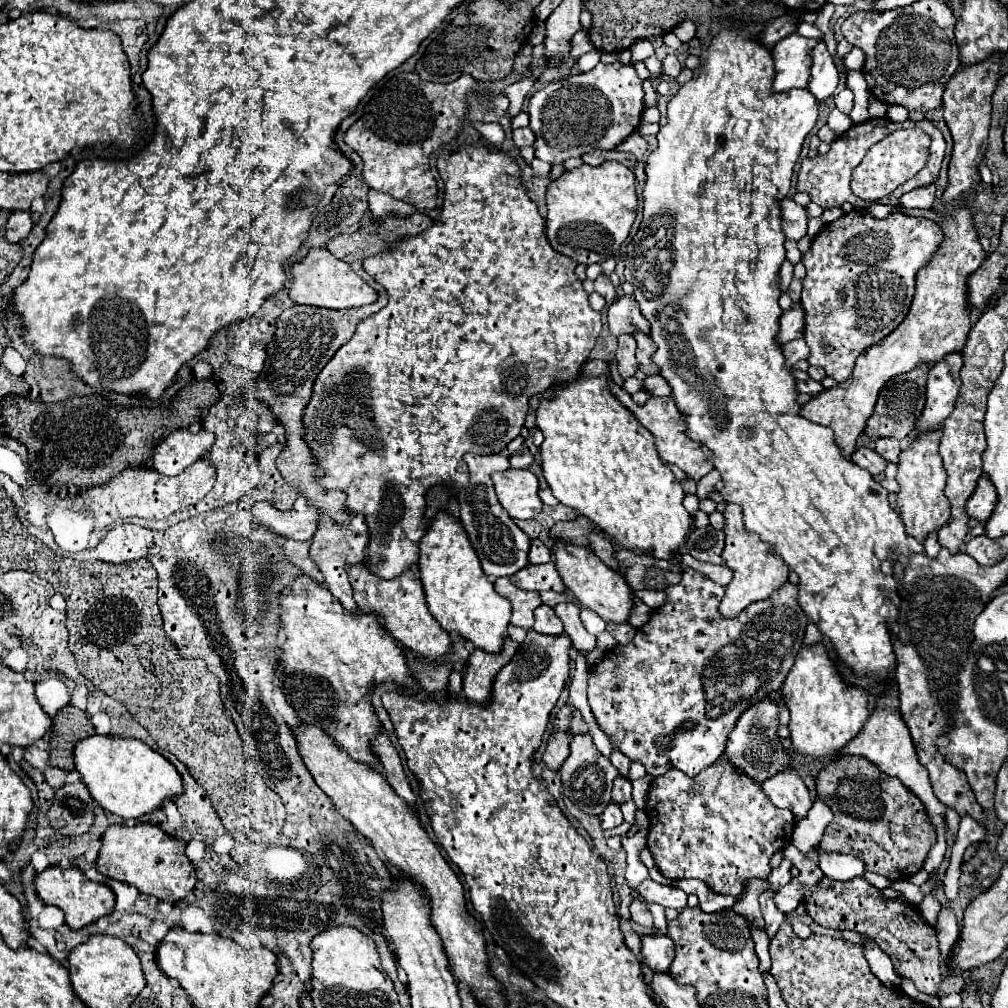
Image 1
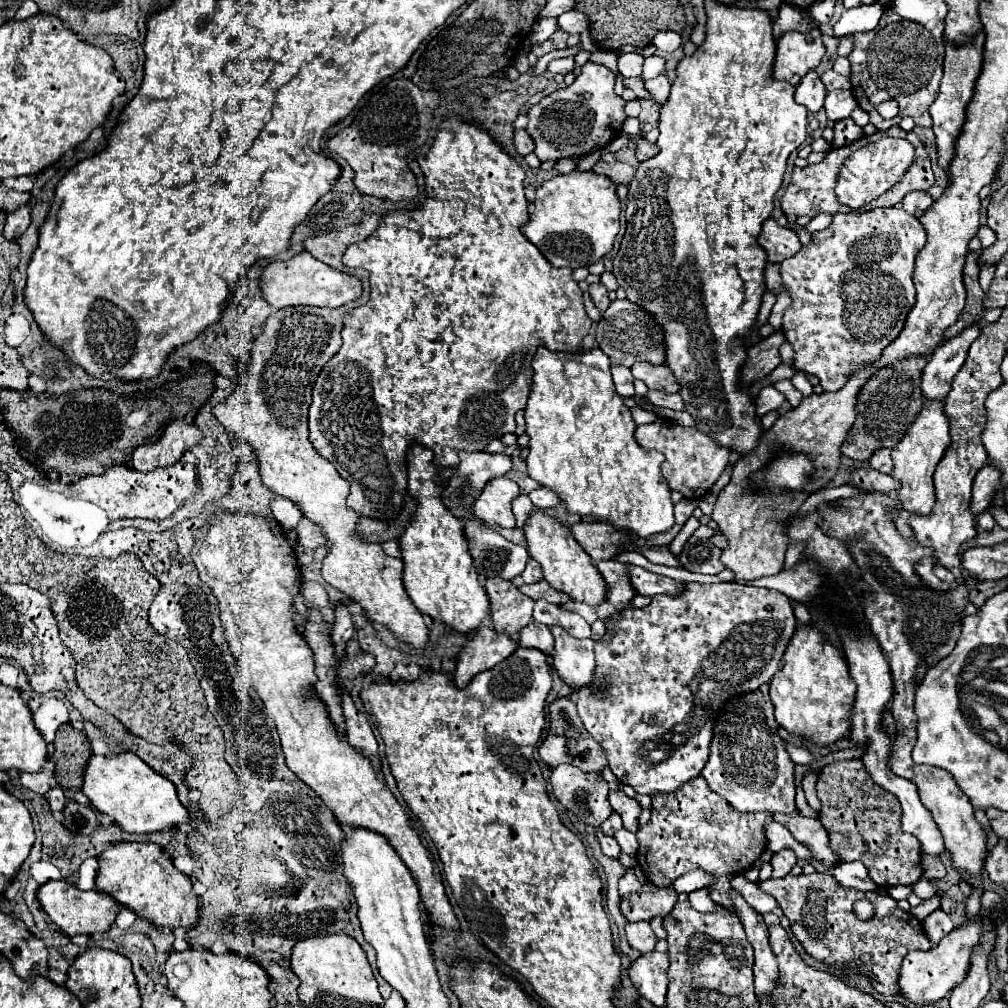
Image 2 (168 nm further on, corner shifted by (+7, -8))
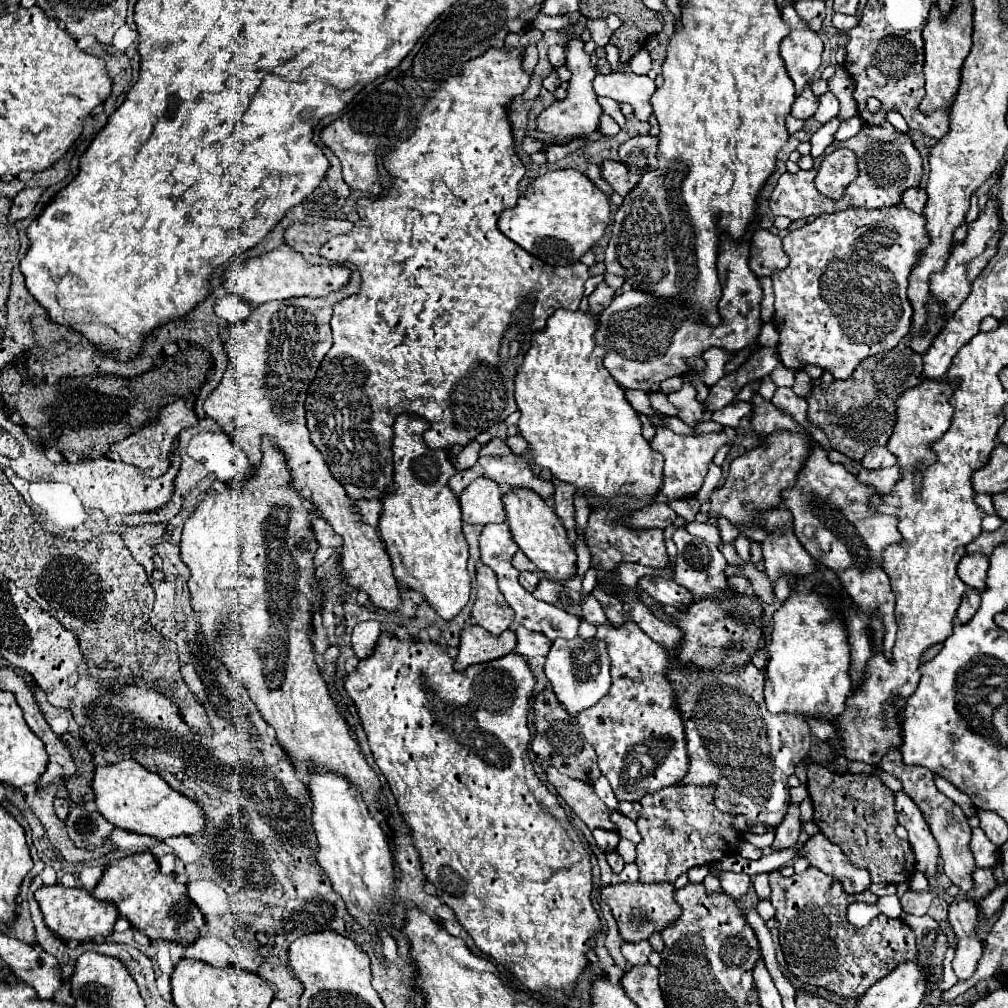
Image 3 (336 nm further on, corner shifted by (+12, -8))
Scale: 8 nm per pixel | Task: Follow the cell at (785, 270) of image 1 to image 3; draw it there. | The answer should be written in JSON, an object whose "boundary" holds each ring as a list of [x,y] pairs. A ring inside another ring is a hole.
{"boundary":[[[710,348],[704,352],[704,360],[706,360],[706,370],[704,370],[704,382],[706,384],[716,384],[722,376],[724,376],[724,368],[726,364],[734,358],[734,352],[726,352],[722,348]]]}

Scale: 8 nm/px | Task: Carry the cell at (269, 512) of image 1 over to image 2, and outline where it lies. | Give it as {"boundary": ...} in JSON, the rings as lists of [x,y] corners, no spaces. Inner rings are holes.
{"boundary":[[[303,518],[297,528],[297,542],[305,548],[305,550],[317,550],[319,546],[327,546],[327,538],[323,538],[323,532],[319,530],[319,526],[315,526],[309,518]]]}

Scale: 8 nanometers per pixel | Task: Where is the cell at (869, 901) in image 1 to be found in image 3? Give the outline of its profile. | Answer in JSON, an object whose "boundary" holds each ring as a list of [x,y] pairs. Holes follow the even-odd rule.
{"boundary":[[[808,868],[802,874],[794,874],[792,878],[784,878],[778,870],[774,870],[769,874],[769,885],[772,888],[769,900],[775,908],[775,917],[779,922],[779,944],[786,954],[790,972],[802,982],[808,982],[812,986],[824,986],[826,990],[832,990],[846,998],[860,998],[870,986],[874,986],[878,980],[890,974],[900,962],[906,962],[918,956],[914,932],[900,918],[888,918],[886,914],[880,914],[864,928],[856,928],[846,920],[848,904],[878,902],[878,896],[874,896],[870,890],[862,894],[848,894],[834,876],[818,872],[816,868]]]}

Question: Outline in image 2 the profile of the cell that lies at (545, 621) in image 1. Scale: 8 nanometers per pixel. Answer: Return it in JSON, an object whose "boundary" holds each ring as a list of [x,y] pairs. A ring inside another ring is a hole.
{"boundary":[[[529,622],[521,632],[519,632],[519,646],[523,648],[535,648],[545,654],[553,652],[553,634],[549,626]]]}

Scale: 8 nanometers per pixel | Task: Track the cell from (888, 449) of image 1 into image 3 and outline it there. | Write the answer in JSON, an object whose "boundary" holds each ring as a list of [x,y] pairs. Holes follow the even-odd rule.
{"boundary":[[[874,448],[862,458],[862,466],[870,468],[870,470],[874,470],[874,468],[890,468],[896,462],[898,460],[888,452],[888,448]]]}

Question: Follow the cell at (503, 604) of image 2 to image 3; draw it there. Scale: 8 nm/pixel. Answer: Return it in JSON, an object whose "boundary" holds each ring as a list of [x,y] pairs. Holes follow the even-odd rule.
{"boundary":[[[488,566],[478,568],[476,578],[476,602],[472,608],[472,618],[476,624],[486,628],[490,634],[502,634],[514,624],[514,610],[506,604],[506,598],[498,590],[496,574]]]}

